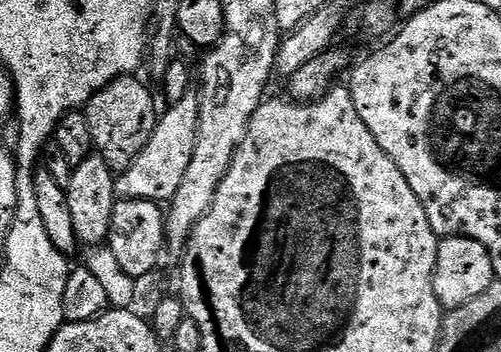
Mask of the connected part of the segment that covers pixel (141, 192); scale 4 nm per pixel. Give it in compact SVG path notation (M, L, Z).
M190 93L181 101L170 104L168 111L158 116L153 137L137 153L135 160L115 180L115 193L119 199L144 199L163 205L181 189L181 181L189 169L193 149L197 149L199 132L199 97Z

